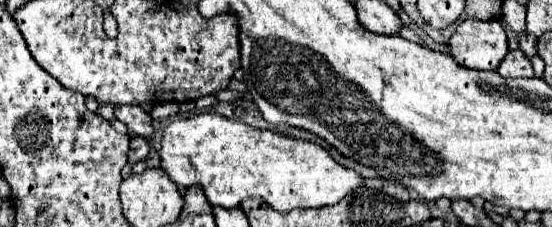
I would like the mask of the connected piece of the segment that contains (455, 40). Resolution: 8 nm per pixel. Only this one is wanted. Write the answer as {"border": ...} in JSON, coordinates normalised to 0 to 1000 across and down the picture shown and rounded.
{"border":[[[846,84],[828,110],[810,198],[813,242],[832,286],[875,313],[900,313],[922,225],[908,93]]]}

